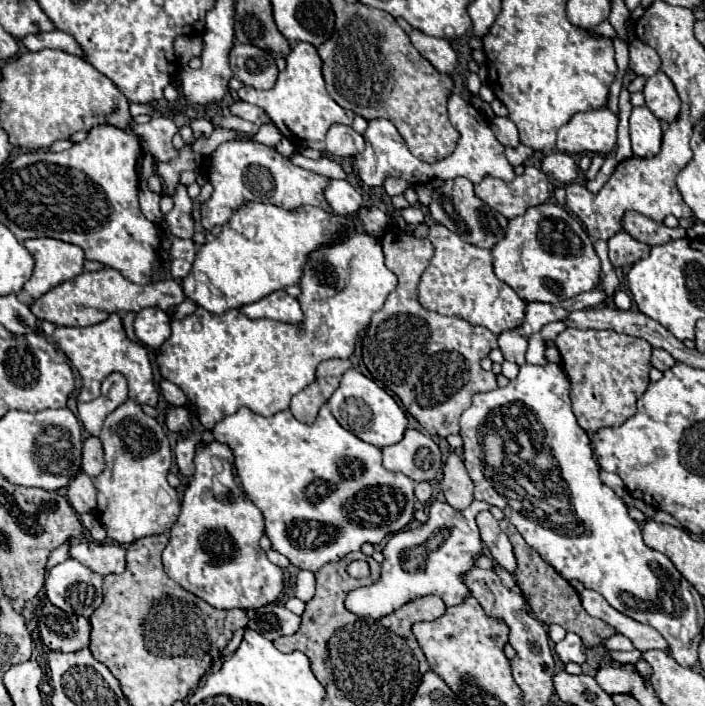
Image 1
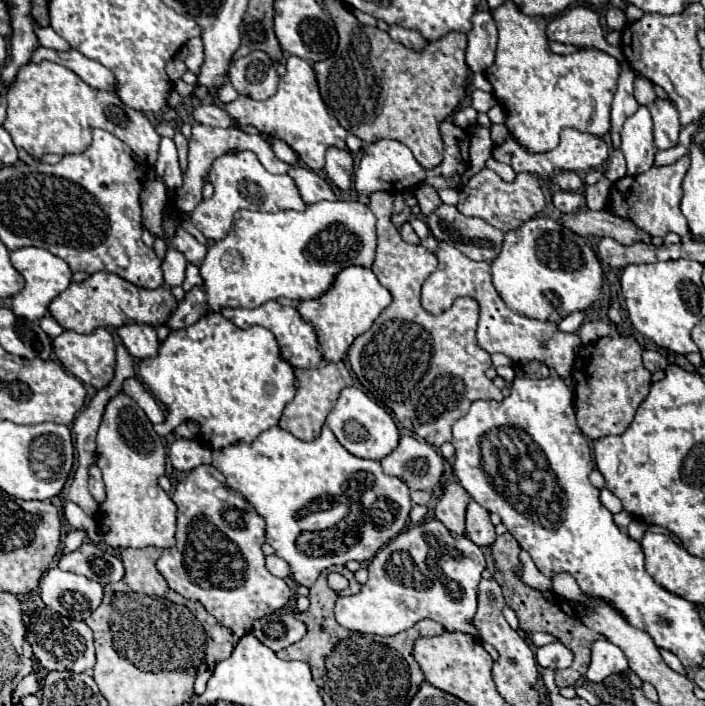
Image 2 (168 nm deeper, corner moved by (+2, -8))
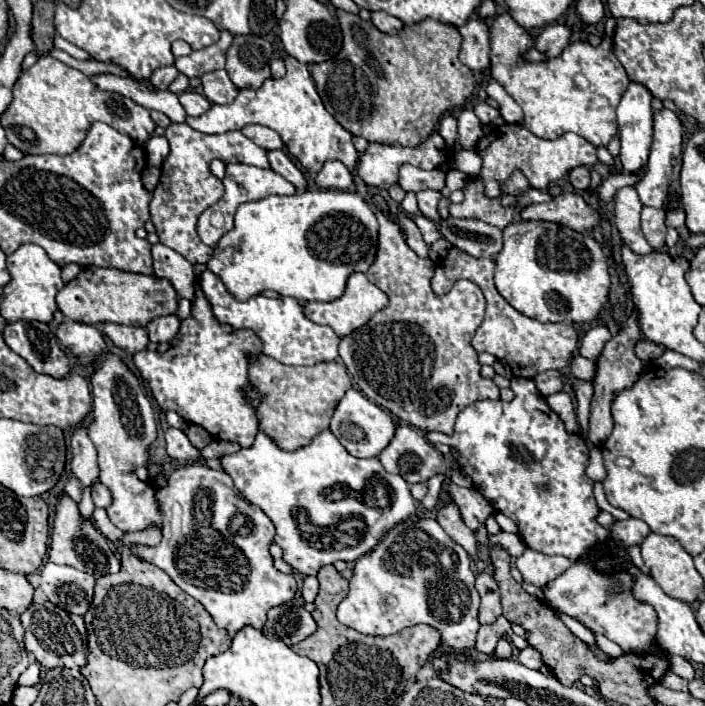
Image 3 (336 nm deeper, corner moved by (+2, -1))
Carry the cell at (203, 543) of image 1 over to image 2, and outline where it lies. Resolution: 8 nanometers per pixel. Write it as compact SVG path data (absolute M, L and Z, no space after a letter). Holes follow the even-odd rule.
M200 465L192 469L186 479L176 485L172 501L178 507L176 545L162 551L156 567L172 591L182 595L184 599L202 603L210 615L214 615L222 625L232 629L238 641L242 635L250 633L254 619L276 613L290 599L290 589L284 579L274 577L264 567L264 553L260 547L264 543L266 523L238 491L226 487L224 475L212 465Z

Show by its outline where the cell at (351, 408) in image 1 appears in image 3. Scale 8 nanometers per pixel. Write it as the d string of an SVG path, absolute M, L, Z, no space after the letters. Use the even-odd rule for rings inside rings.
M350 388L340 404L334 410L332 422L330 422L330 432L340 440L340 444L346 448L348 454L356 458L376 458L392 440L394 436L394 422L392 418L374 402L370 402L364 394L358 390Z

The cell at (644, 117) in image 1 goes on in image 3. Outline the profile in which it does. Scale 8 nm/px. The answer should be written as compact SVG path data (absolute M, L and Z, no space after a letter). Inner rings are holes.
M632 82L624 92L618 108L618 130L620 130L620 162L626 172L640 170L650 152L652 144L652 94L642 84Z

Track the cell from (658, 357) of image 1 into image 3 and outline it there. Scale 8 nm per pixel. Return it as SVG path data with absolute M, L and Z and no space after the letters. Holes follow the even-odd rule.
M640 340L640 342L636 344L634 352L636 352L636 356L638 356L640 360L650 362L650 360L656 360L656 358L664 352L664 348L660 348L658 344L652 344L652 342L648 342L648 340Z

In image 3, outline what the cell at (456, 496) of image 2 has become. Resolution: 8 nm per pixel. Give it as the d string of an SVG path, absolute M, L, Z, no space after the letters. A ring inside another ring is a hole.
M446 504L444 508L440 508L436 520L444 528L444 532L470 554L470 558L476 558L476 538L474 538L474 532L464 524L456 504Z

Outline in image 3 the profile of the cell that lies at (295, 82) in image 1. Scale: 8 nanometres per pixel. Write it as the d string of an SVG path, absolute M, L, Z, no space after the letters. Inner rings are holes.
M286 58L286 76L280 80L268 78L258 90L244 88L238 92L232 104L218 106L214 104L208 112L198 118L188 116L186 124L202 134L222 134L228 130L242 130L248 124L264 124L276 130L288 148L288 152L302 164L302 168L310 174L318 174L324 162L340 160L348 170L356 168L358 152L352 144L352 134L344 130L324 108L316 84L308 72L306 64L300 64L294 58Z

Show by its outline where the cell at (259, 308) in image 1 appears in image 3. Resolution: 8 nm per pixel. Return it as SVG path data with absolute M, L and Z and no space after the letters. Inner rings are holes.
M204 270L200 274L198 284L200 284L200 290L204 292L216 320L220 324L232 326L232 330L244 330L244 328L252 330L260 338L262 352L266 356L272 356L278 362L290 364L290 366L312 366L318 362L338 360L340 336L336 336L336 332L332 332L332 328L328 328L328 326L318 326L318 324L310 322L304 316L302 306L298 304L296 298L250 296L246 302L240 302L228 292L228 288L220 280L220 276L216 276L210 270Z

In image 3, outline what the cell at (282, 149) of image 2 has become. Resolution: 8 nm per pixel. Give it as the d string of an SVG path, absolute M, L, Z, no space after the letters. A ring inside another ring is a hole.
M244 126L242 128L242 134L248 136L252 142L256 142L258 146L266 148L266 150L276 150L276 148L282 148L282 140L280 136L270 130L268 126Z

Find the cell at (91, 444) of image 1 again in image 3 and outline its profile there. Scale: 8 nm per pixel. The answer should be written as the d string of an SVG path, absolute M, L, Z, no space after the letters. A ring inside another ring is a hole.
M100 482L92 484L92 500L94 500L96 508L108 508L112 504L110 490L104 484L100 484Z

